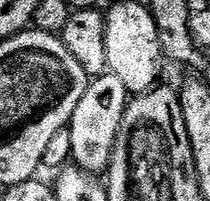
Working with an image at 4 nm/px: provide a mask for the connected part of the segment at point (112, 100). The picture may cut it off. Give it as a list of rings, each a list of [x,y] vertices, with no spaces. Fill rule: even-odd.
[[[111,73],[94,77],[87,85],[77,110],[73,110],[70,122],[71,160],[74,167],[83,168],[92,174],[106,173],[111,164],[113,146],[117,142],[117,130],[121,130],[121,118],[129,103],[129,94],[121,80]]]

